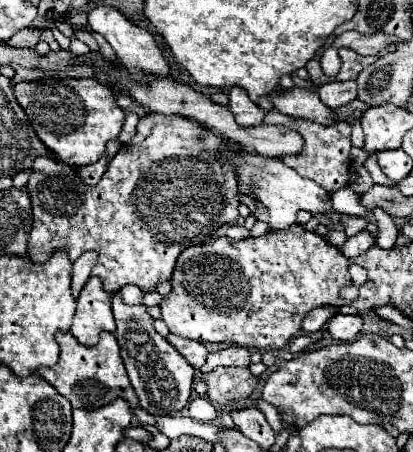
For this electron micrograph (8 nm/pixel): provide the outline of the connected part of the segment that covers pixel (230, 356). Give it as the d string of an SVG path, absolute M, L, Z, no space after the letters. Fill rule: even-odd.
M229 346L221 352L211 352L207 356L207 362L201 366L205 368L205 372L211 372L217 366L249 366L249 356L251 352L247 348L241 346Z

